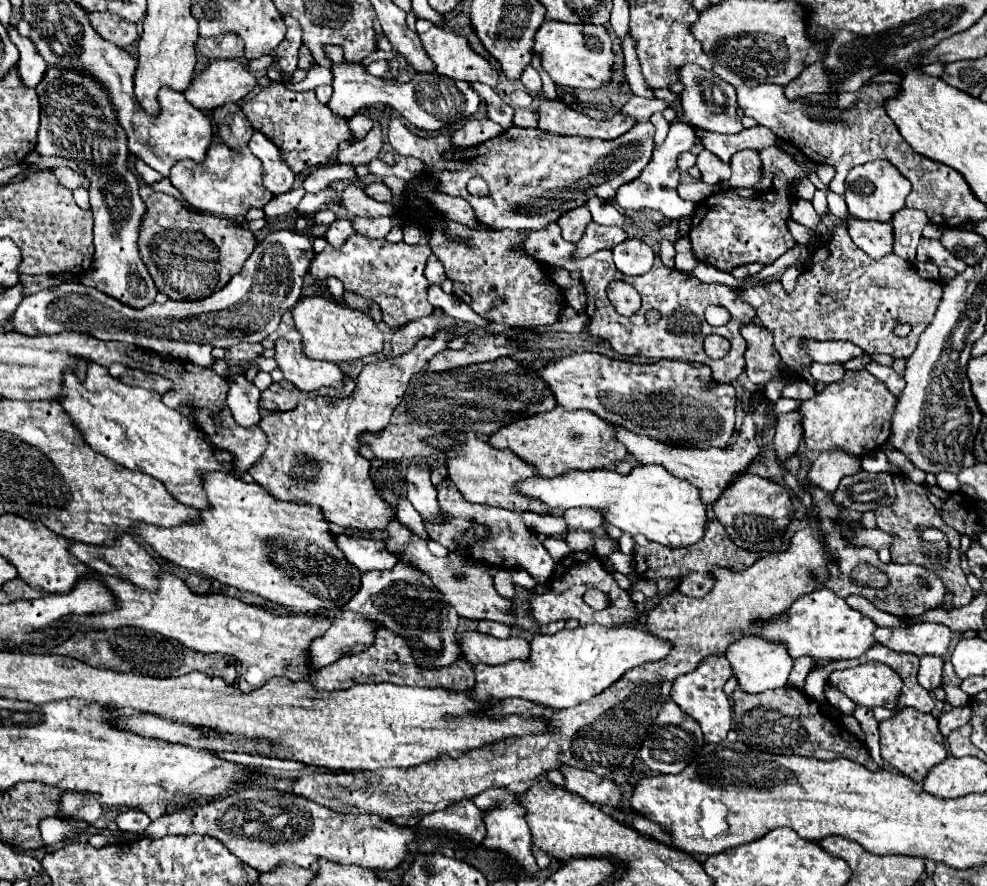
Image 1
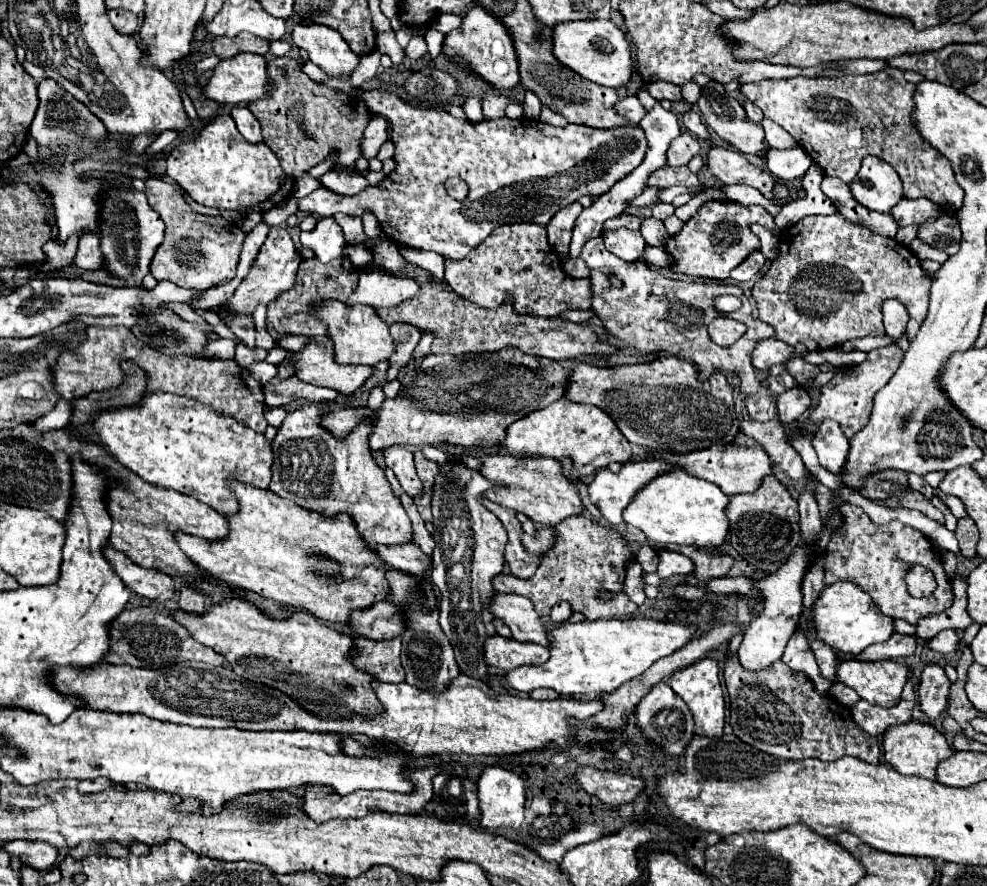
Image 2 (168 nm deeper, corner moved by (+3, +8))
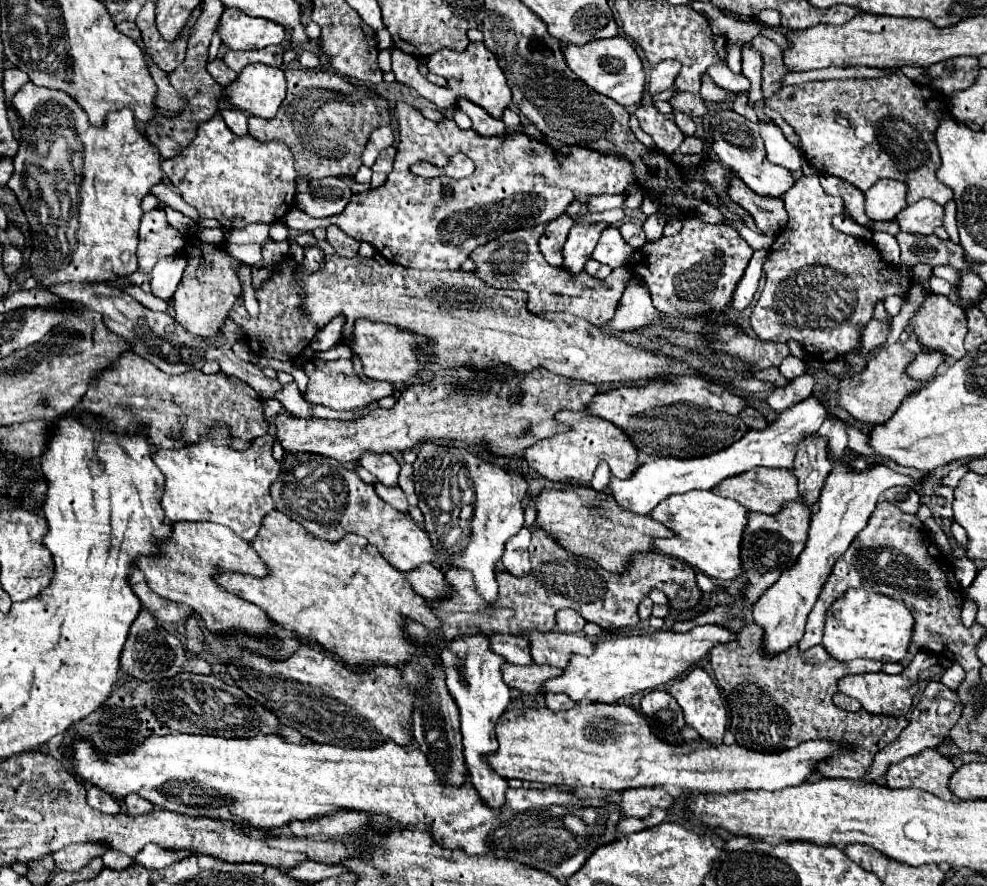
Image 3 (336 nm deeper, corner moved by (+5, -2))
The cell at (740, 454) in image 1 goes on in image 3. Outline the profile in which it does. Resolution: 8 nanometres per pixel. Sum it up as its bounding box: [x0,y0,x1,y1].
[713,468,801,514]

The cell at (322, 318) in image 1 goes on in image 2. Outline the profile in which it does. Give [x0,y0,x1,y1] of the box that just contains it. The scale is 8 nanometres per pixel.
[317,302,395,366]

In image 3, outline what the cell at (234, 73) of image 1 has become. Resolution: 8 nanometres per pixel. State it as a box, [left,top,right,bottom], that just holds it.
[223,64,285,118]

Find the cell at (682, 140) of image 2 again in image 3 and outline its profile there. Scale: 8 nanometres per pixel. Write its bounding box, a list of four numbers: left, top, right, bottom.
[679,136,703,154]

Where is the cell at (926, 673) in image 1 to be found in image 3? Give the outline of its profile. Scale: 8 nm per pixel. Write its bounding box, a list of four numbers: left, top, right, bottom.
[863,680,963,782]

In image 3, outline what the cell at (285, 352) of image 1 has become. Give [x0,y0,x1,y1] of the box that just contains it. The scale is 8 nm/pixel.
[305,360,393,410]

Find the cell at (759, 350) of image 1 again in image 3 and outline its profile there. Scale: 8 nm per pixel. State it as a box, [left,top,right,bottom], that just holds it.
[779,356,807,380]

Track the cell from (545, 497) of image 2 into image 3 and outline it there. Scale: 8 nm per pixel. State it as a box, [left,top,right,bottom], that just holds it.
[533,484,671,572]

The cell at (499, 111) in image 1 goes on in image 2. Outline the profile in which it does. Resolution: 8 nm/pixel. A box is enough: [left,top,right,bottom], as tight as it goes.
[461,96,483,122]

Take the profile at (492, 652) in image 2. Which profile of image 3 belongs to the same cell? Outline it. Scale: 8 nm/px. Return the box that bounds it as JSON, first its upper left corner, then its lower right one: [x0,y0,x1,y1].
[501,662,563,694]

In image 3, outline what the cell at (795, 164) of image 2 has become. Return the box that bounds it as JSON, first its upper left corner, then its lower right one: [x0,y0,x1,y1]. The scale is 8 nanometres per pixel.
[759,124,805,172]

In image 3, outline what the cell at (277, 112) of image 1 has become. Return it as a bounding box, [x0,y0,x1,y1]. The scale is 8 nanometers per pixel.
[249,68,389,178]

